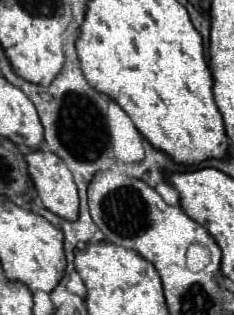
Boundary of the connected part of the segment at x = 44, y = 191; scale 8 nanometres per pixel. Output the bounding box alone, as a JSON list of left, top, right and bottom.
[26,149,78,221]

